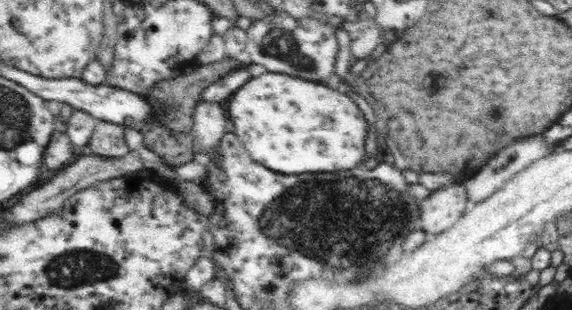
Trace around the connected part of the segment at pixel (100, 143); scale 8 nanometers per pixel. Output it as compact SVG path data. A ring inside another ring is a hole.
M96 120L88 148L90 153L106 158L119 158L131 151L124 140L124 126L104 120Z

